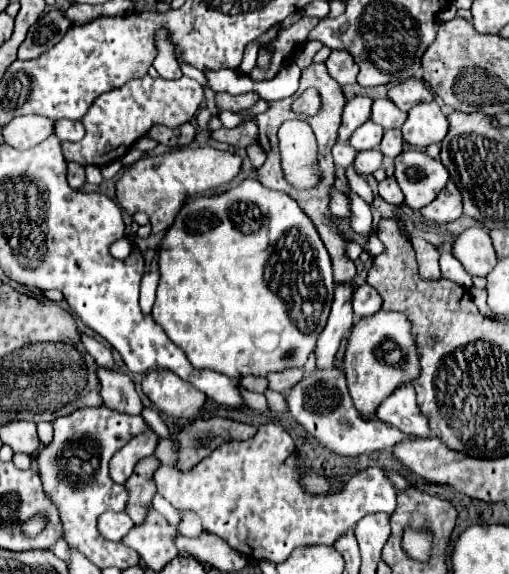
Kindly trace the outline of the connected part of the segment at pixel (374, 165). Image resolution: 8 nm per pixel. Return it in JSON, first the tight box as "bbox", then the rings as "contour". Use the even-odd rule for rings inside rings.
{"bbox":[355,148,383,174],"contour":[[[377,148],[371,152],[359,152],[355,158],[355,170],[359,174],[373,174],[381,166],[381,160],[383,160],[383,154]]]}

